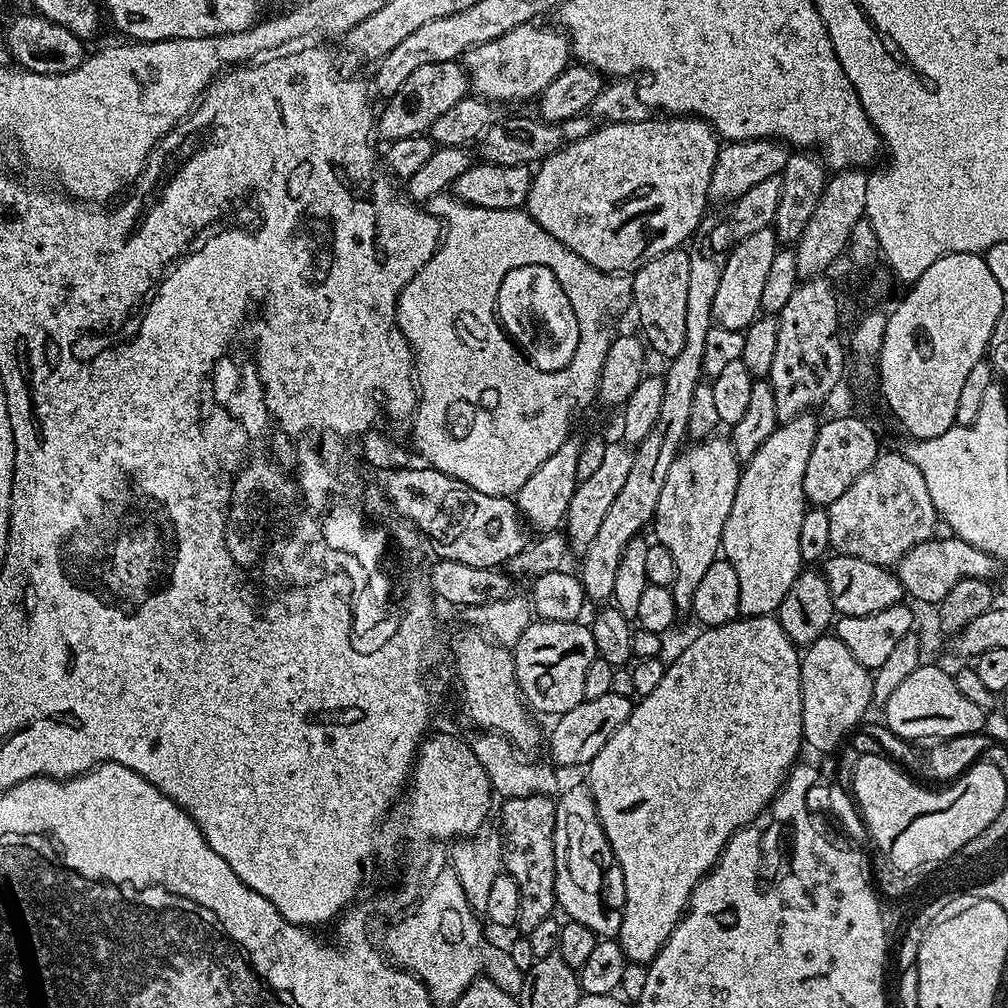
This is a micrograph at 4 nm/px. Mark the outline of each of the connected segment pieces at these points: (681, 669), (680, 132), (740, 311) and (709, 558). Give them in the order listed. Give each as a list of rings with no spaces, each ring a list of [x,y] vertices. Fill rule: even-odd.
[[[740,616],[722,626],[704,628],[680,652],[680,657],[673,664],[669,663],[662,682],[658,683],[650,694],[639,697],[633,703],[630,718],[614,730],[610,742],[598,750],[598,754],[586,766],[586,783],[593,792],[596,803],[597,818],[604,827],[605,836],[612,848],[615,867],[620,867],[624,875],[624,906],[621,918],[621,930],[618,935],[624,957],[634,964],[651,964],[652,959],[660,953],[662,946],[675,930],[676,923],[684,915],[692,891],[698,886],[702,877],[720,861],[720,856],[728,840],[739,828],[749,827],[760,816],[760,811],[767,809],[779,794],[788,779],[788,773],[796,767],[800,748],[804,744],[804,727],[802,726],[802,686],[800,685],[800,657],[797,645],[782,630],[779,619],[770,616]]]
[[[674,116],[671,118],[649,118],[642,122],[626,122],[625,124],[604,124],[593,130],[586,138],[573,144],[565,144],[545,160],[541,160],[532,173],[532,185],[526,211],[528,215],[546,230],[546,234],[554,234],[562,246],[574,250],[578,258],[582,258],[590,266],[609,274],[632,274],[642,267],[650,258],[658,258],[658,254],[666,254],[670,250],[687,245],[696,235],[697,228],[705,219],[704,207],[709,207],[708,191],[710,190],[710,174],[714,174],[714,162],[718,158],[722,147],[716,131],[706,121],[695,116]]]
[[[772,228],[754,230],[754,234],[739,237],[733,243],[726,266],[722,270],[722,283],[718,285],[718,294],[714,294],[712,318],[719,327],[743,332],[761,315],[762,289],[770,266],[774,263],[776,251],[778,241]]]
[[[705,438],[693,443],[693,448],[685,447],[678,456],[674,458],[670,472],[666,476],[666,482],[659,495],[654,527],[656,526],[655,543],[666,546],[674,557],[674,582],[672,593],[676,603],[677,613],[684,614],[689,611],[694,602],[694,593],[706,570],[710,570],[712,563],[718,559],[722,552],[722,530],[726,526],[726,518],[730,514],[730,506],[734,506],[734,494],[738,490],[740,473],[742,471],[741,461],[736,459],[736,451],[727,439]]]

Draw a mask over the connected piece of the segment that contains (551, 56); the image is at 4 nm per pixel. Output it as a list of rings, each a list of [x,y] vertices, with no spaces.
[[[531,23],[518,26],[514,30],[506,30],[506,34],[485,44],[475,44],[469,52],[464,53],[462,67],[468,73],[468,83],[475,95],[482,100],[507,106],[515,100],[528,100],[531,96],[532,99],[539,97],[540,92],[546,90],[546,86],[550,86],[550,82],[558,78],[558,74],[562,74],[562,70],[570,63],[570,45],[567,35],[560,30],[555,32],[552,28],[536,27],[535,23]]]

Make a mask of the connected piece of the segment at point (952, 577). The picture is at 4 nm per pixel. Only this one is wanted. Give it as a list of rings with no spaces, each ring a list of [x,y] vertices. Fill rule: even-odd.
[[[952,536],[941,541],[930,539],[914,546],[914,550],[907,552],[895,564],[894,571],[909,597],[913,596],[914,599],[921,600],[924,604],[936,606],[961,580],[984,579],[991,581],[992,575],[999,568],[1002,568],[1001,561],[986,554],[986,550],[978,550],[978,546],[970,546],[970,542]]]

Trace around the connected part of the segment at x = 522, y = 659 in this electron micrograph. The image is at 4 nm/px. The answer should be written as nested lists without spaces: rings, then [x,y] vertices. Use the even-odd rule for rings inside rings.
[[[534,620],[522,632],[522,637],[516,645],[513,645],[512,653],[520,692],[524,696],[525,703],[535,713],[538,711],[552,716],[551,718],[556,718],[563,713],[569,713],[584,700],[583,680],[586,679],[586,671],[590,668],[590,662],[597,659],[594,638],[589,625],[581,621]]]

